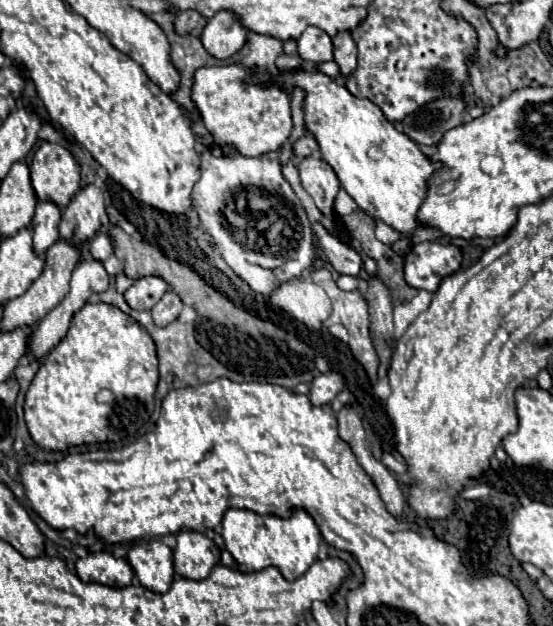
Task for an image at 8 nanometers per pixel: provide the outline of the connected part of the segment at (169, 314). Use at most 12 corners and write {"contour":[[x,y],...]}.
{"contour":[[166,291],[152,307],[152,319],[160,327],[180,315],[182,299]]}

